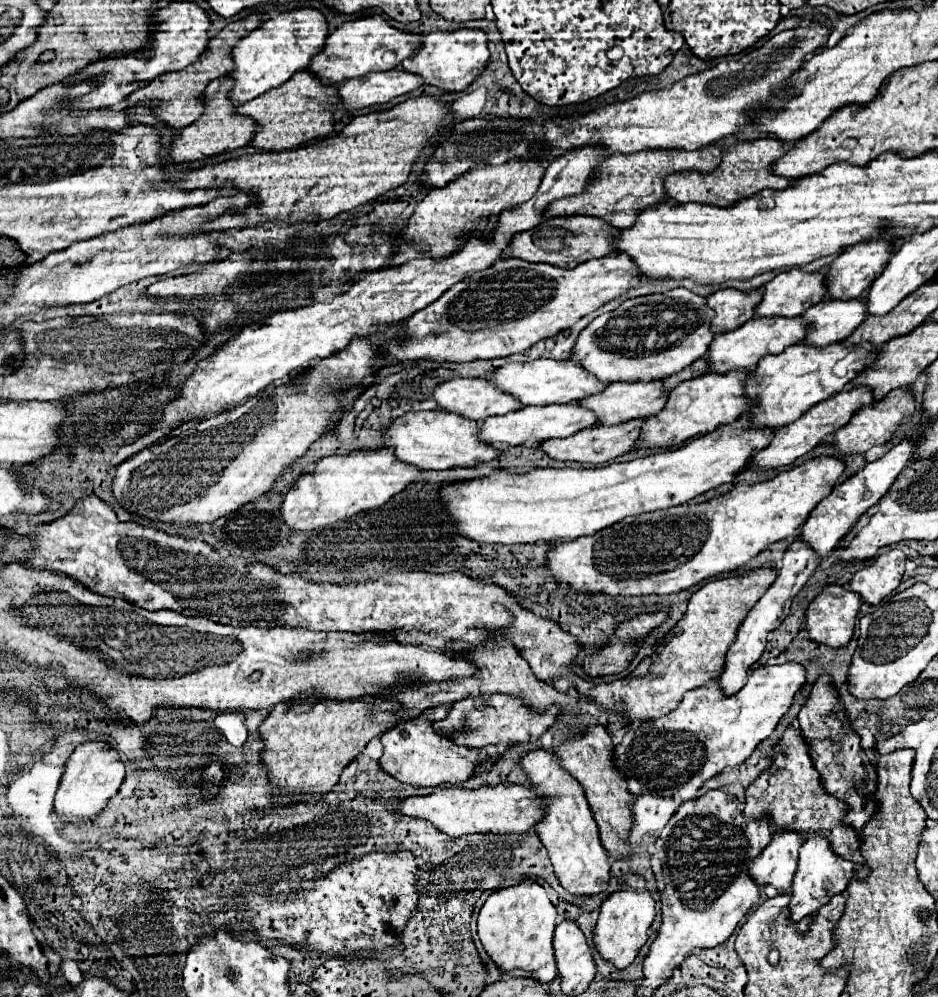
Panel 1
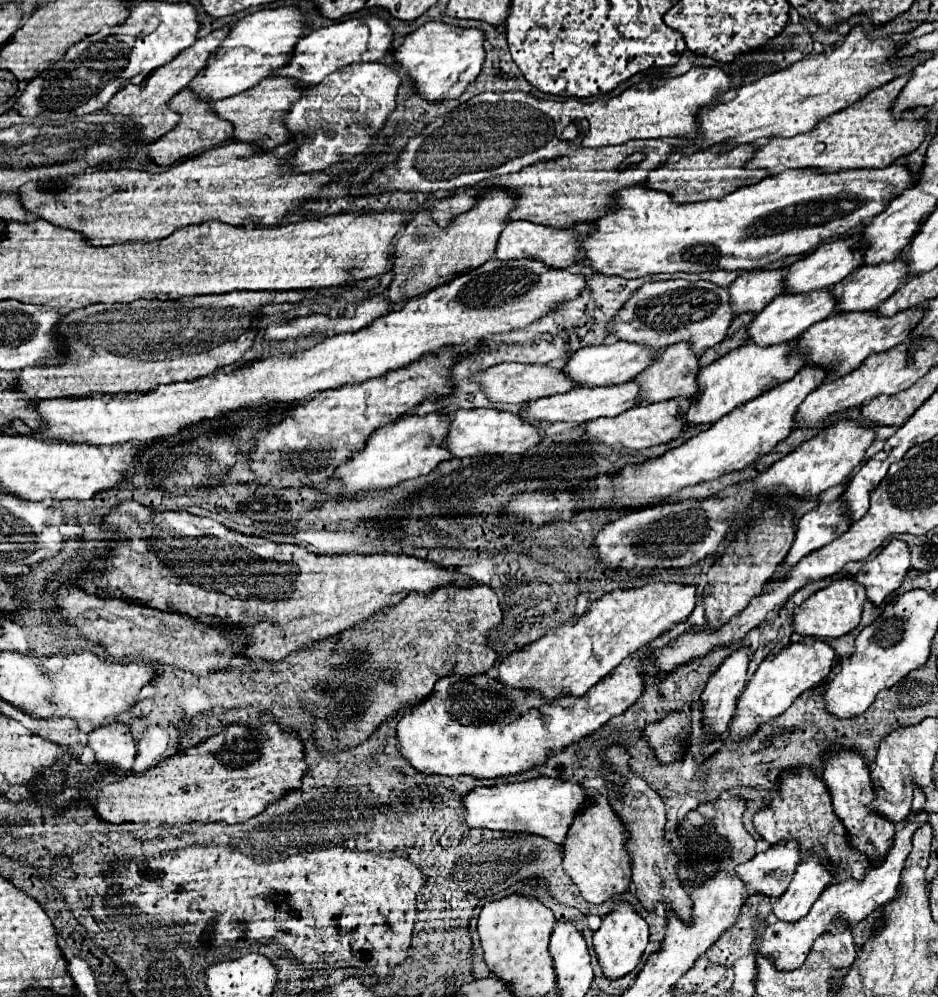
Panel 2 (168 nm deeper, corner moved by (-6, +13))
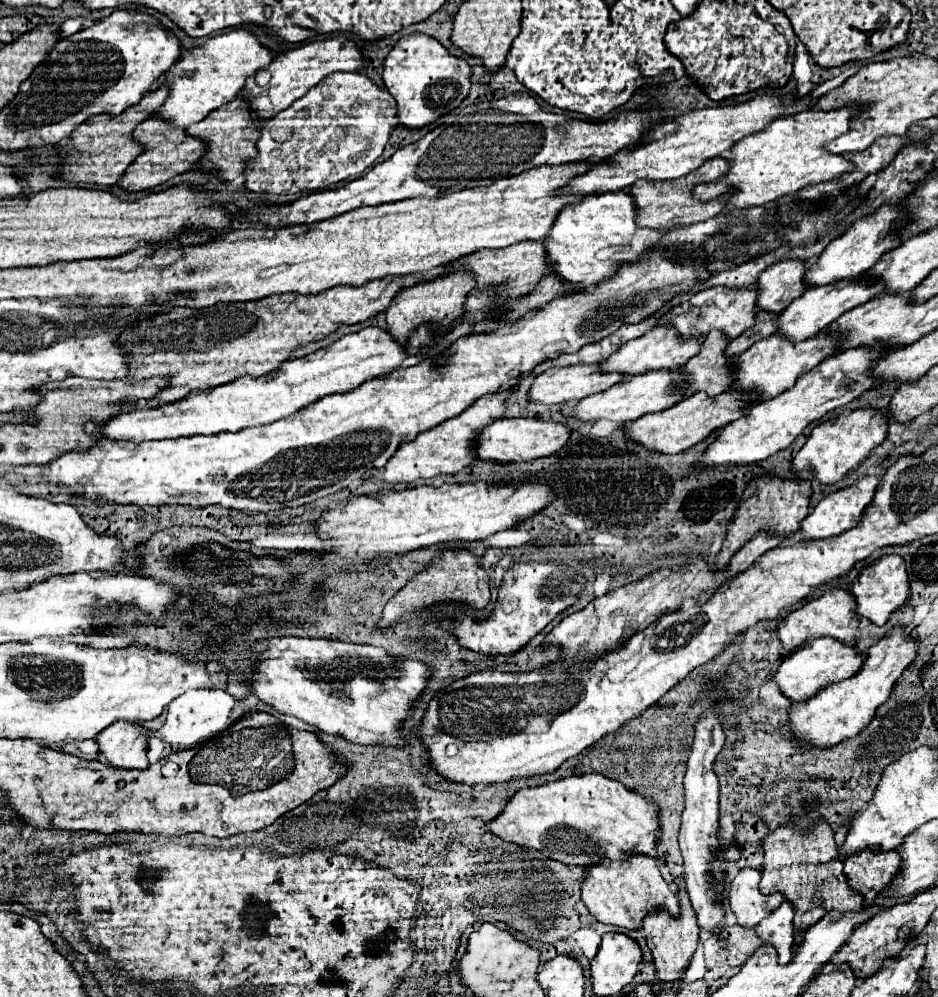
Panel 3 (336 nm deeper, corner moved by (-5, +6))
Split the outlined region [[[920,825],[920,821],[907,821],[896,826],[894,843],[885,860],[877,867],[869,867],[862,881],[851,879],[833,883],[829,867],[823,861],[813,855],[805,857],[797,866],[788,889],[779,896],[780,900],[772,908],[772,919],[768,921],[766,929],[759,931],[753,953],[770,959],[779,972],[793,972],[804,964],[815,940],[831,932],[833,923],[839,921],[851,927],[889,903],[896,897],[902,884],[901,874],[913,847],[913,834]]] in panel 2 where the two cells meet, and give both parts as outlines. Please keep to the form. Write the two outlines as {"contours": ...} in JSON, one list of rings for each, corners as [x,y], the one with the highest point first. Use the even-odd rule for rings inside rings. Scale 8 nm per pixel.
{"contours":[[[[907,821],[896,826],[893,846],[890,847],[882,864],[877,867],[869,867],[862,881],[851,879],[843,880],[841,883],[832,883],[820,893],[818,900],[814,901],[810,908],[810,912],[799,922],[783,923],[775,918],[770,919],[766,929],[759,931],[753,945],[753,953],[756,956],[762,955],[766,959],[770,959],[771,964],[774,964],[774,968],[779,972],[793,972],[804,964],[815,940],[819,936],[831,932],[833,923],[839,921],[851,927],[852,924],[858,924],[861,920],[865,920],[877,908],[889,903],[896,897],[902,884],[901,874],[913,847],[913,834],[920,825],[920,821]]],[[[813,855],[805,857],[797,866],[788,889],[772,908],[772,918],[783,923],[799,922],[810,912],[820,893],[832,883],[832,874],[823,861]]]]}

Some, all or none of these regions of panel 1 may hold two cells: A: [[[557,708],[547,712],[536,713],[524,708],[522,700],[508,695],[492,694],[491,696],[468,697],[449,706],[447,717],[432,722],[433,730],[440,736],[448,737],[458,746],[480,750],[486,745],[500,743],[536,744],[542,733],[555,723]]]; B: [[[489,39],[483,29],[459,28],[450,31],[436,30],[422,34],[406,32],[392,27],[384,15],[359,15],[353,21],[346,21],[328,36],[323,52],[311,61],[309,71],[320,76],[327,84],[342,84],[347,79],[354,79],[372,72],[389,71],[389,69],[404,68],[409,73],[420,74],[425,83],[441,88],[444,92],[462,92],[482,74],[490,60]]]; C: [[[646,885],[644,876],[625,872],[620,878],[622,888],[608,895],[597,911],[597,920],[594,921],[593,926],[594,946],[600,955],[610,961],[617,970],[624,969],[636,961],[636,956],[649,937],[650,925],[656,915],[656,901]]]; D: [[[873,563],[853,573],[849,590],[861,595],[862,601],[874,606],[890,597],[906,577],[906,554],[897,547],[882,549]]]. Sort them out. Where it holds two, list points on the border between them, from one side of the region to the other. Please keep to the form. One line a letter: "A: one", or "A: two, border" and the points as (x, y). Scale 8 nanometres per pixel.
A: one
B: two, border (424, 34), (422, 44), (400, 64), (401, 67)
C: one
D: one

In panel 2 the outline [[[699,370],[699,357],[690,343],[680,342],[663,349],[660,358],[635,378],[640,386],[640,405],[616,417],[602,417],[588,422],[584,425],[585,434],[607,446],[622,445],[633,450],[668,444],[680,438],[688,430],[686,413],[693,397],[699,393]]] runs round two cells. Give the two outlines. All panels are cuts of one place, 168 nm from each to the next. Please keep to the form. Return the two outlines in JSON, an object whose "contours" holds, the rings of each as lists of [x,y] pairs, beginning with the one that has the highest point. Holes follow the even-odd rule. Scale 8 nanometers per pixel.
{"contours":[[[[680,342],[663,349],[658,360],[648,368],[645,368],[635,378],[640,386],[639,403],[647,405],[650,403],[672,400],[672,398],[693,399],[699,393],[698,373],[701,370],[699,357],[694,352],[690,343]]],[[[683,397],[647,405],[640,404],[622,412],[619,416],[602,417],[588,422],[584,425],[585,434],[607,446],[622,445],[633,450],[651,448],[657,444],[668,444],[668,442],[680,438],[688,430],[686,413],[691,404],[692,399]]]]}

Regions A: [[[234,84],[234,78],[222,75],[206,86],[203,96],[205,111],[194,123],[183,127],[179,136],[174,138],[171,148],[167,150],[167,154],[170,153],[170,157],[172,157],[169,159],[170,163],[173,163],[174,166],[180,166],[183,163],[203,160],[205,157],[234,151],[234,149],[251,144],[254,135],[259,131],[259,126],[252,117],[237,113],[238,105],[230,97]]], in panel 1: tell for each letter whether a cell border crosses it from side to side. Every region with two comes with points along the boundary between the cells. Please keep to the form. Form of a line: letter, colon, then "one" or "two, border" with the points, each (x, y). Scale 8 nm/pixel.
A: one

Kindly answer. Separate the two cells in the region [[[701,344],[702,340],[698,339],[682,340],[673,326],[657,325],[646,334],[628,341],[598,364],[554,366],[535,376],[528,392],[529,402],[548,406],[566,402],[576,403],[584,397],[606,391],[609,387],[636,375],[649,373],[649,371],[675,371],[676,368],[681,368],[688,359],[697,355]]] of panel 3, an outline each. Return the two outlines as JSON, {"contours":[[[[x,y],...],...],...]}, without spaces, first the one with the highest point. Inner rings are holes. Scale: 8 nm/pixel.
{"contours":[[[[655,326],[646,334],[622,345],[620,349],[609,354],[607,359],[598,363],[601,372],[618,373],[624,380],[629,380],[636,375],[649,373],[649,371],[672,370],[681,368],[688,359],[700,351],[702,340],[682,340],[673,326]]],[[[577,364],[572,366],[554,366],[544,373],[535,376],[529,388],[528,397],[530,403],[556,405],[566,402],[576,403],[584,397],[606,391],[617,383],[624,382],[623,376],[618,373],[601,372],[598,364]]]]}

